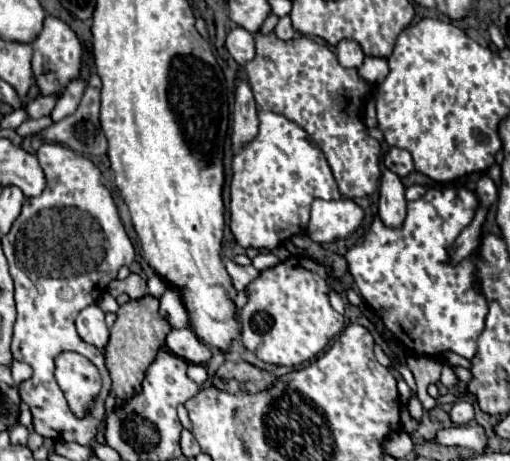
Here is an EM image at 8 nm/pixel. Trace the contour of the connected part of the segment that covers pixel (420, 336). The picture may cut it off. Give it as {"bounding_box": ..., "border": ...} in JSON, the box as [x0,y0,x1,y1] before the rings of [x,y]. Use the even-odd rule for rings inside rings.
{"bounding_box":[345,187,487,361],"border":[[[429,187],[421,199],[409,201],[407,217],[401,227],[391,229],[383,225],[379,217],[375,217],[363,237],[363,243],[351,247],[345,255],[349,273],[359,287],[361,297],[383,321],[383,325],[413,355],[443,361],[443,355],[447,351],[457,353],[465,359],[473,359],[477,353],[477,337],[483,331],[483,321],[487,317],[487,299],[481,291],[475,291],[475,285],[479,285],[479,277],[475,275],[475,255],[465,257],[455,267],[449,257],[449,247],[455,243],[459,233],[473,221],[477,205],[479,201],[475,193],[465,187]]]}

